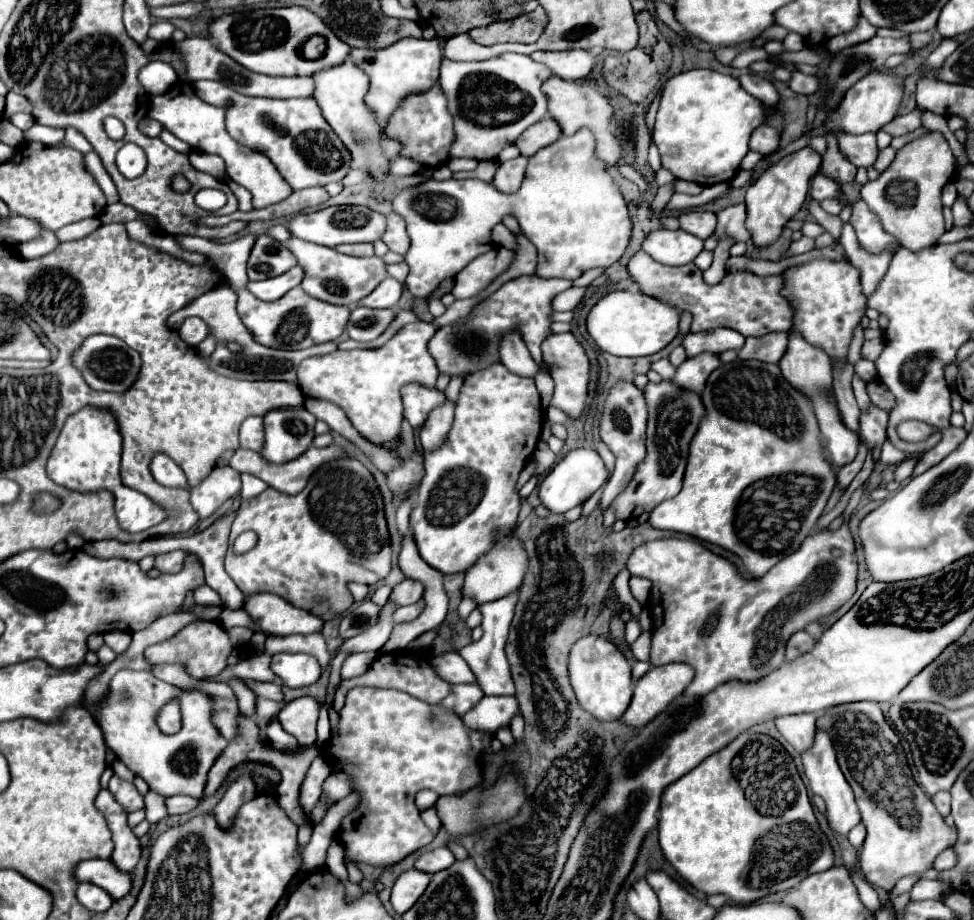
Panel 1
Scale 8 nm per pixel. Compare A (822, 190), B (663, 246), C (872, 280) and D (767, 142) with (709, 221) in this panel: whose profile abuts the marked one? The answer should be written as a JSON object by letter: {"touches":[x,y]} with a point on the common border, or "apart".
{"A":"apart","B":{"touches":[692,234]},"C":"apart","D":"apart"}

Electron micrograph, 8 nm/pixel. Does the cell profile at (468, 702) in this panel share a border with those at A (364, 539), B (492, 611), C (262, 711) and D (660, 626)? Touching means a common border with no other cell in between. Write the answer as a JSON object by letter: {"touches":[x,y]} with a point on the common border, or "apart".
{"A":"apart","B":{"touches":[480,689]},"C":"apart","D":"apart"}

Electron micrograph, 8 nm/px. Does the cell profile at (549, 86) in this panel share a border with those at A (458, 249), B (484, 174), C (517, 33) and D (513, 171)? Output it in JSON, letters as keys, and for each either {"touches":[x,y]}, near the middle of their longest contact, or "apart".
{"A":{"touches":[592,134]},"B":"apart","C":"apart","D":"apart"}

